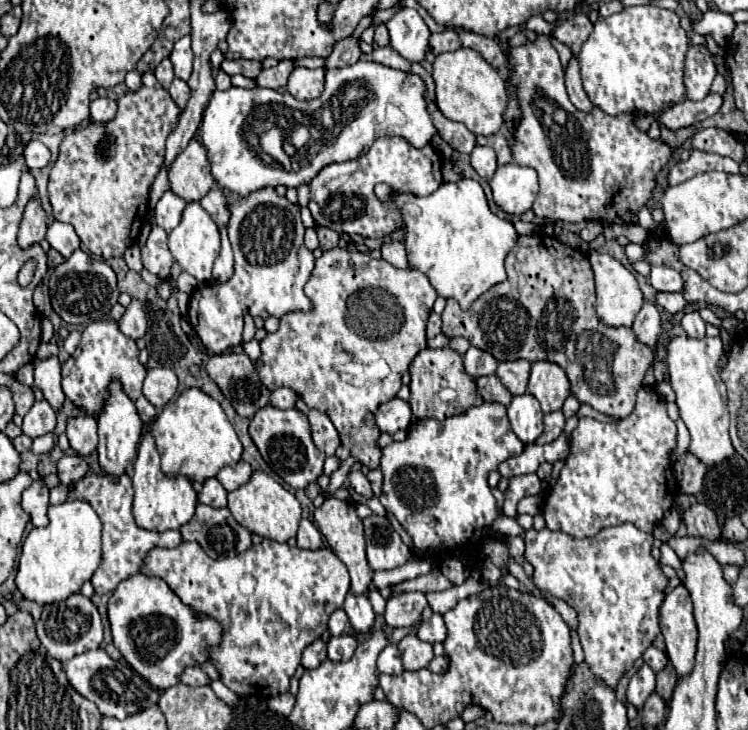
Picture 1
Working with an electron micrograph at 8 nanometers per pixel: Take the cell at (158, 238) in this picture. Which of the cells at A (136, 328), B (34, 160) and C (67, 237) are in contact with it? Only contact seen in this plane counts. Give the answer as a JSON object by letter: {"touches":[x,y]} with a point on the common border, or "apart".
{"A":"apart","B":"apart","C":"apart"}

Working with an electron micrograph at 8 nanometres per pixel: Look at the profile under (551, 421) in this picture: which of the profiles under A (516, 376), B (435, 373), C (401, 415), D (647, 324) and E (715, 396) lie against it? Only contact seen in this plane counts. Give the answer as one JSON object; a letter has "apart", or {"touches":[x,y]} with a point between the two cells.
{"A":"apart","B":"apart","C":"apart","D":"apart","E":"apart"}

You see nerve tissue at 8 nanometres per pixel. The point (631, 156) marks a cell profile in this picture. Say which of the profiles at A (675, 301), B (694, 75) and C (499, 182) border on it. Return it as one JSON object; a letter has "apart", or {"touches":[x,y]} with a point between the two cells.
{"A":"apart","B":"apart","C":{"touches":[537,176]}}

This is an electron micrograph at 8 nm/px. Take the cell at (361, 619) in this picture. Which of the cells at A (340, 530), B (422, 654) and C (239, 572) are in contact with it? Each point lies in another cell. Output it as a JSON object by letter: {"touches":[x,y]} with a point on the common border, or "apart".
{"A":{"touches":[357,594]},"B":"apart","C":{"touches":[345,599]}}

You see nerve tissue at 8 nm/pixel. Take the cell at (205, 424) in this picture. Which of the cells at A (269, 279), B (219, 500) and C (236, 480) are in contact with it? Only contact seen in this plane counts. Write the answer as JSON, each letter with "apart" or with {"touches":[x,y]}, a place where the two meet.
{"A":"apart","B":{"touches":[209,478]},"C":{"touches":[226,466]}}

